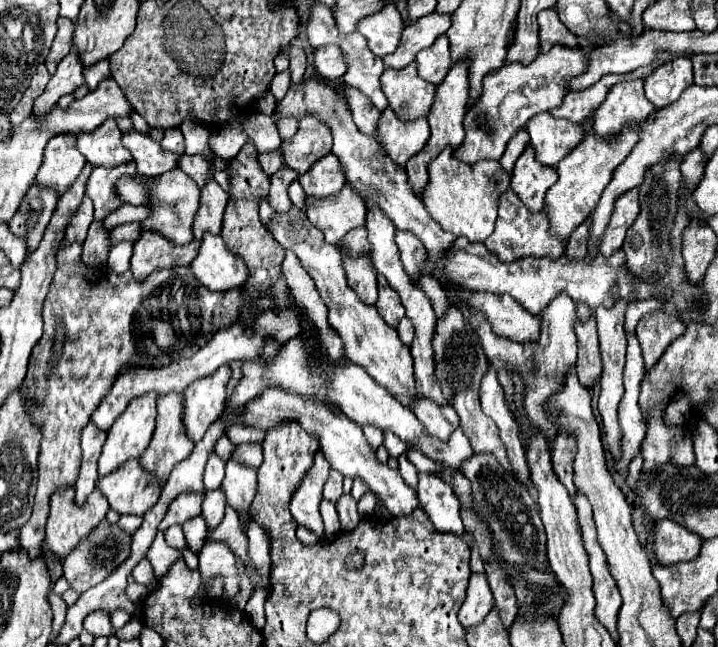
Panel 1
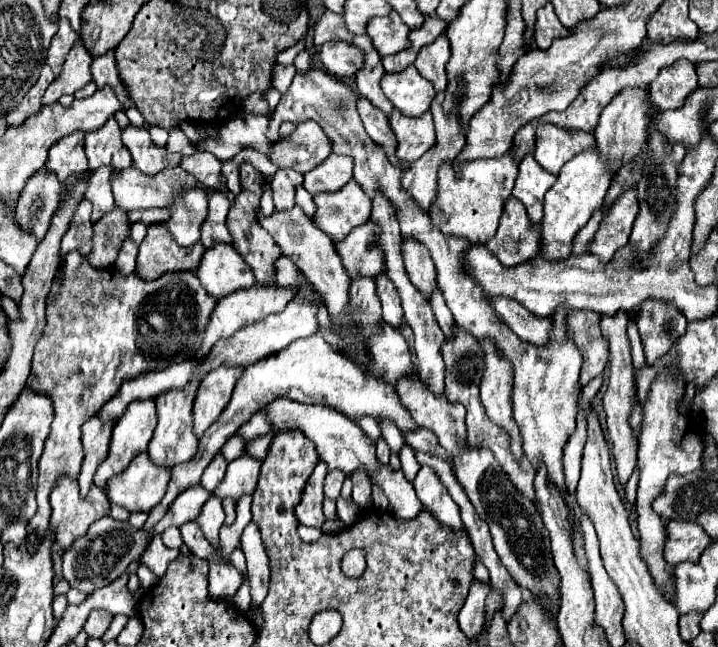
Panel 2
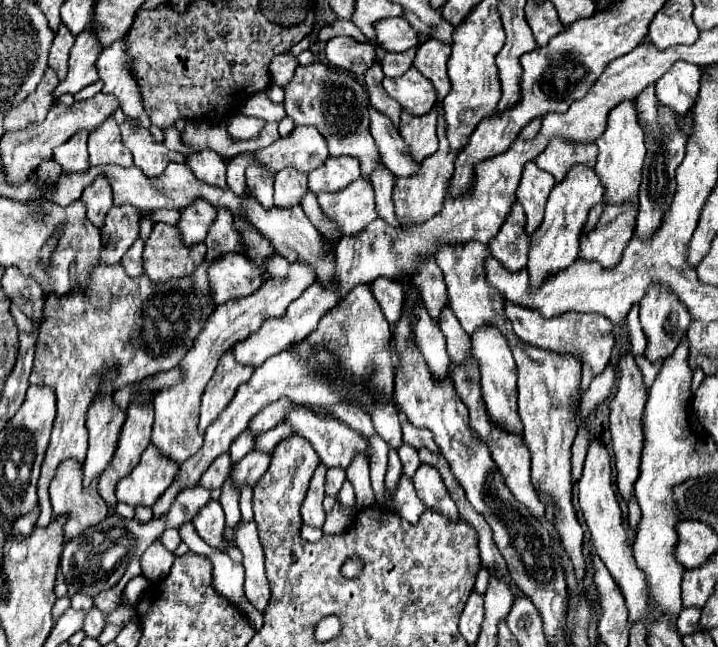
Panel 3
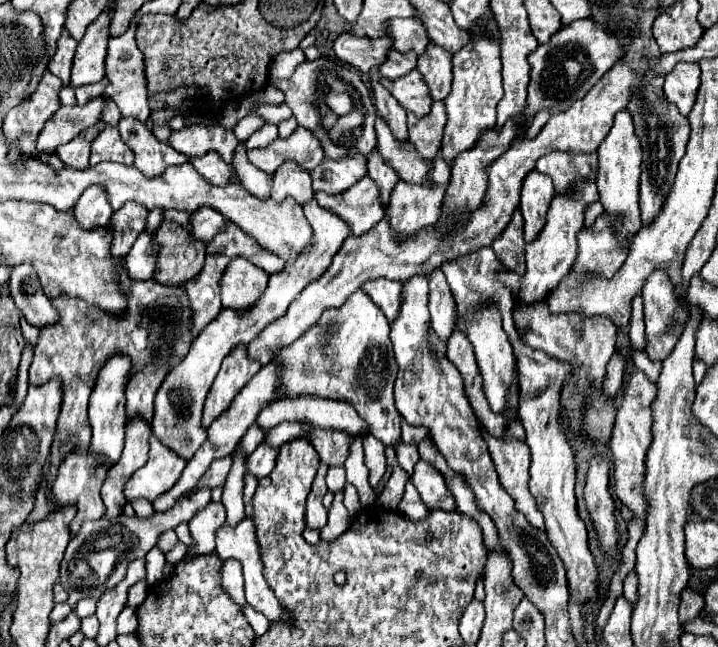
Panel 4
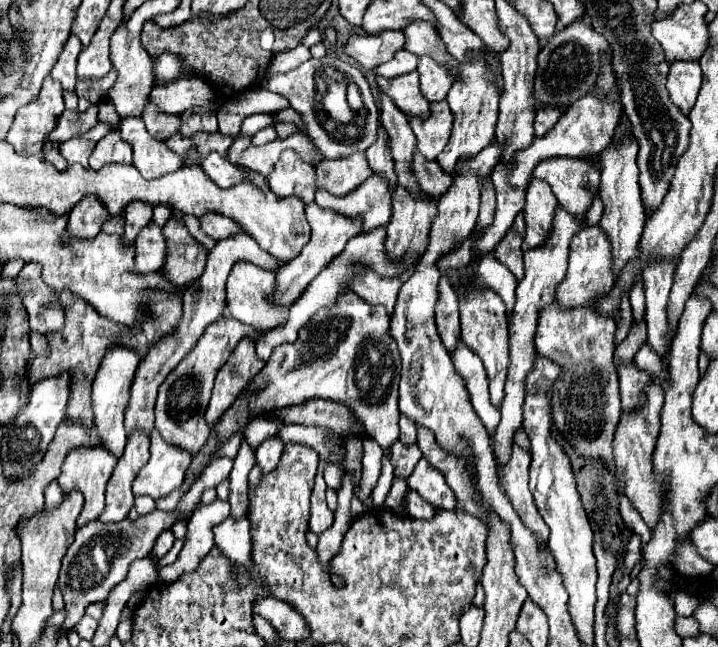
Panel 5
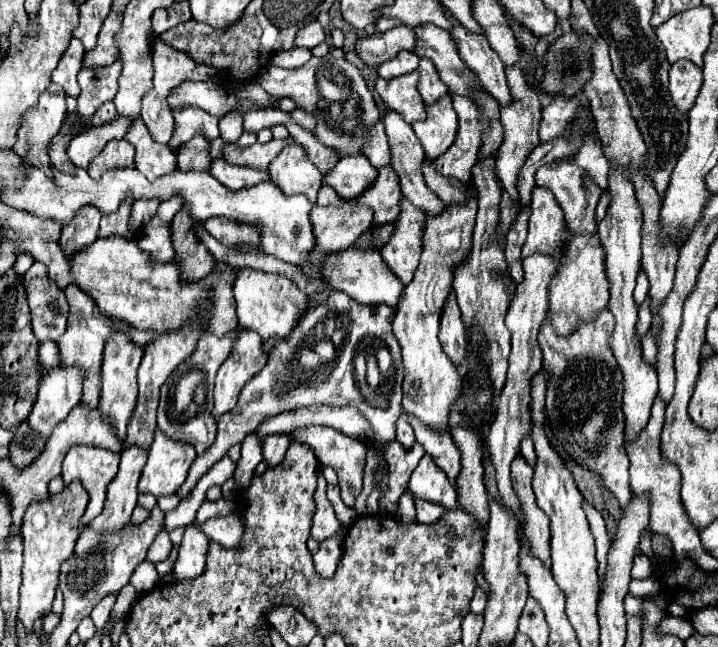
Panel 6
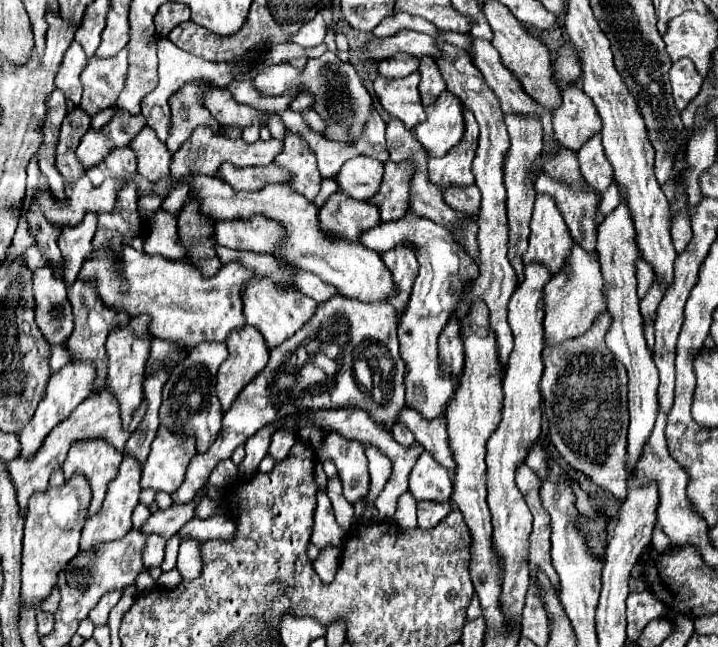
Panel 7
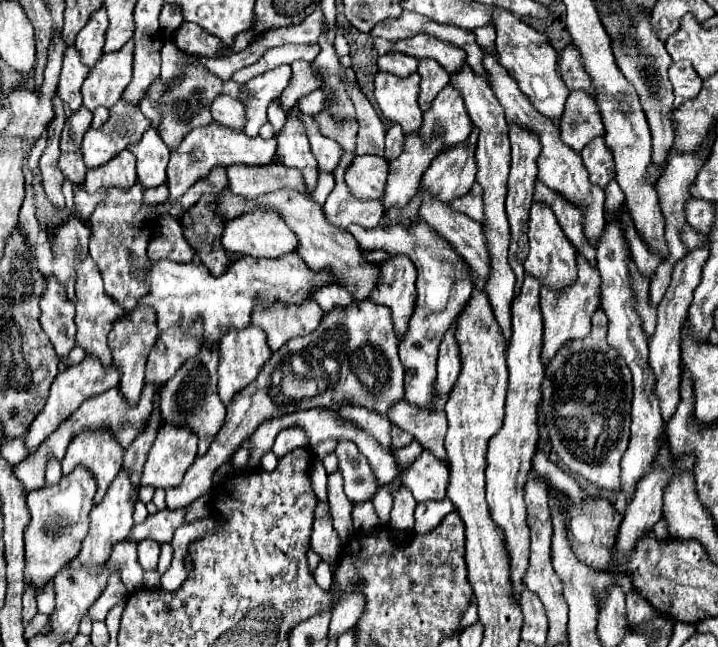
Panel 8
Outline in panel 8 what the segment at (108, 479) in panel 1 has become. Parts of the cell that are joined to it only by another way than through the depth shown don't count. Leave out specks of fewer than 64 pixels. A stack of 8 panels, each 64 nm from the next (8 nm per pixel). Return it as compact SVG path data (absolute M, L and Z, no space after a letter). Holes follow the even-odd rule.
M162 424L144 464L140 484L162 490L178 486L196 458L196 444L198 438L188 428Z

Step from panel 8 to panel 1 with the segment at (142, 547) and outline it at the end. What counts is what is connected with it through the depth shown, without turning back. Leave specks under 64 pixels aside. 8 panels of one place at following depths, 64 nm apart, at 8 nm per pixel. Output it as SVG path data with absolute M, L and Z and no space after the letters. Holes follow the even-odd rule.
M170 526L166 532L166 542L178 550L184 550L186 548L186 538L184 538L184 532L182 532L182 526Z

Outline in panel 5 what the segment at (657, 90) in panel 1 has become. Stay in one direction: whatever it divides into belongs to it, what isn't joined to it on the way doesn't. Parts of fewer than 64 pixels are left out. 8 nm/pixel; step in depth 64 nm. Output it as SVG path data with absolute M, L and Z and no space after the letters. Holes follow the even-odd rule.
M682 60L670 66L666 88L674 104L682 110L682 114L688 114L692 110L700 90L700 82L702 82L702 70L698 62Z

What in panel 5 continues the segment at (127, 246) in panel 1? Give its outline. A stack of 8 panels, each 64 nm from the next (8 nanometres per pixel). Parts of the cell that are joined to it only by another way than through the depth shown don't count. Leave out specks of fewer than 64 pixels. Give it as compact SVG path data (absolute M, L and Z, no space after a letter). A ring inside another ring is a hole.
M148 224L146 228L142 228L142 232L136 236L134 242L136 248L136 272L146 276L152 272L158 272L164 264L164 256L166 256L166 244L164 244L164 236L162 236L162 228Z

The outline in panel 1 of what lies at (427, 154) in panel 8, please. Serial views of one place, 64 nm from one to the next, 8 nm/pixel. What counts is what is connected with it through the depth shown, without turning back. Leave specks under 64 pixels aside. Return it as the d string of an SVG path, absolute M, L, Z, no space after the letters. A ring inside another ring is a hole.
M344 186L336 196L306 198L306 218L322 230L326 242L340 244L340 240L354 228L364 226L366 206L350 186Z

